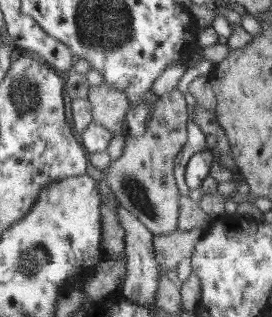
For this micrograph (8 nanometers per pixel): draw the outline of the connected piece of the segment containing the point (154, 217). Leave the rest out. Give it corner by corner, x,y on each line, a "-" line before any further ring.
178,90
163,93
154,102
154,118
141,137
126,137
121,157
110,162
104,176
121,205
140,219
155,235
178,228
180,192
174,176
176,158
189,141
188,102

